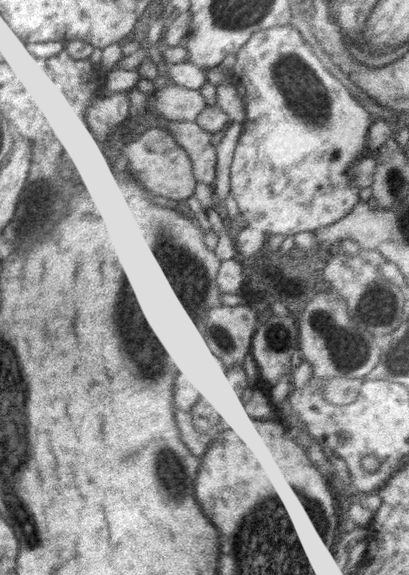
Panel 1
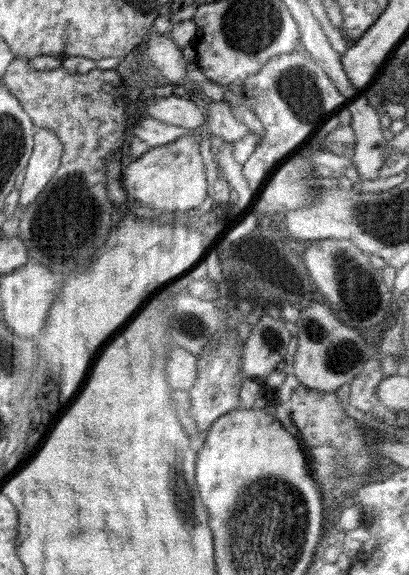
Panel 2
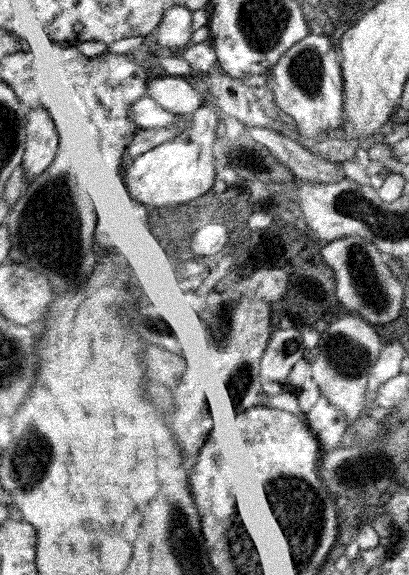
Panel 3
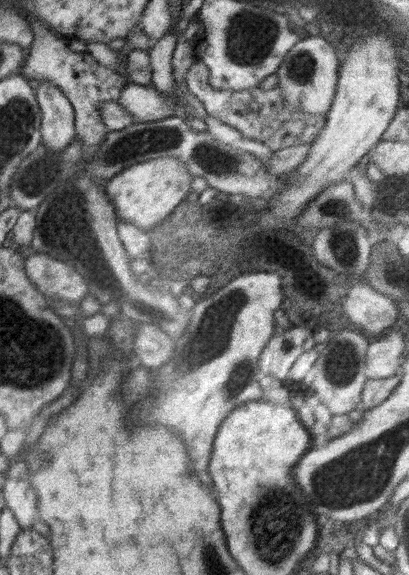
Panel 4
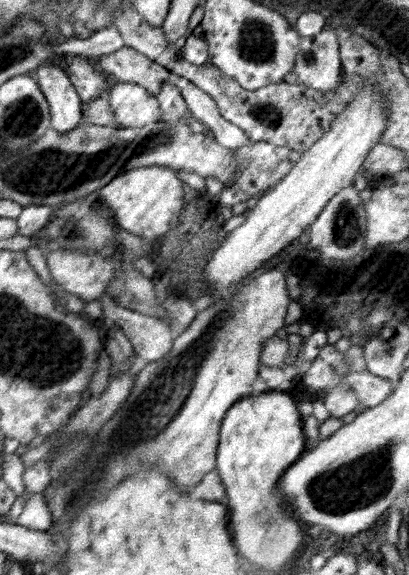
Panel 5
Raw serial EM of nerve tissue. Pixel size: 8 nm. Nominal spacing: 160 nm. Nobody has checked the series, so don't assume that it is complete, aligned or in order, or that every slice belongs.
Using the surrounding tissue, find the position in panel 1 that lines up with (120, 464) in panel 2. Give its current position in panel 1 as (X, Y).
(115, 479)

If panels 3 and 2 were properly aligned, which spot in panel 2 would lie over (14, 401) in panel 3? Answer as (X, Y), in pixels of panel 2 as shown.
(40, 405)

